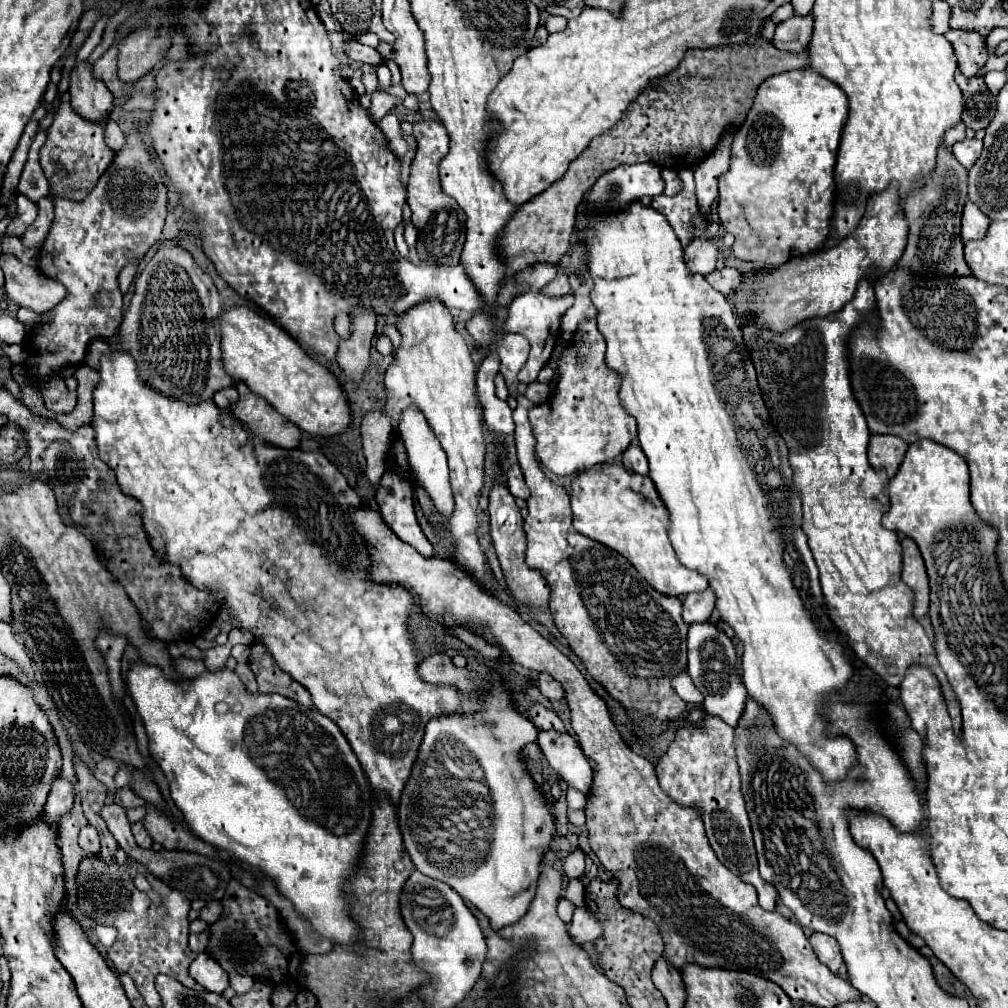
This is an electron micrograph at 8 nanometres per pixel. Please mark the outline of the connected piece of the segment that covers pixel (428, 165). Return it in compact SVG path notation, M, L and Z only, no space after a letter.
M423 119L413 125L417 139L417 155L411 163L407 203L411 207L411 223L417 229L417 255L429 265L457 265L465 243L465 213L455 199L443 195L439 183L439 163L449 153L449 137L439 121Z

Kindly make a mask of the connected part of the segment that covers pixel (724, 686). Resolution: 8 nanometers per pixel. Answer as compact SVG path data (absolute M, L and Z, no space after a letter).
M709 621L703 625L691 625L689 627L689 635L687 635L687 647L689 647L689 663L687 663L687 671L695 683L695 687L699 687L699 691L703 693L705 701L705 709L709 715L717 715L723 717L723 721L727 721L729 725L737 725L737 721L743 715L745 709L745 701L747 701L747 693L743 689L743 683L739 681L733 663L735 663L735 647L731 643L731 639L717 631L715 625L711 625Z

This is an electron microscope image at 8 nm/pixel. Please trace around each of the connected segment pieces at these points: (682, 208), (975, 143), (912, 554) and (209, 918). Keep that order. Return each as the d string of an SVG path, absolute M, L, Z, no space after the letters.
M681 169L679 179L683 181L683 189L681 193L667 197L667 195L657 195L653 197L651 207L659 213L663 213L669 221L669 225L673 227L675 235L679 237L681 245L687 247L693 241L693 217L699 211L697 209L697 199L695 199L695 183L693 183L693 171L691 169Z
M965 139L953 145L953 155L961 161L961 165L965 169L971 169L977 161L977 157L981 155L983 149L983 141L981 139Z
M905 537L901 541L903 545L903 571L901 571L901 581L911 587L915 593L915 607L913 615L915 619L921 619L929 613L929 577L927 569L923 563L923 557L919 553L919 547L913 539Z
M217 901L207 903L207 905L199 911L199 919L207 921L207 923L215 923L215 921L219 919L219 915L221 915L221 903L217 903Z

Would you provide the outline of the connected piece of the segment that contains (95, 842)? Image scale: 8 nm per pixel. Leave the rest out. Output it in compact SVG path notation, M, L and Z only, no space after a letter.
M87 825L79 833L79 845L87 853L99 853L99 835L93 825Z

